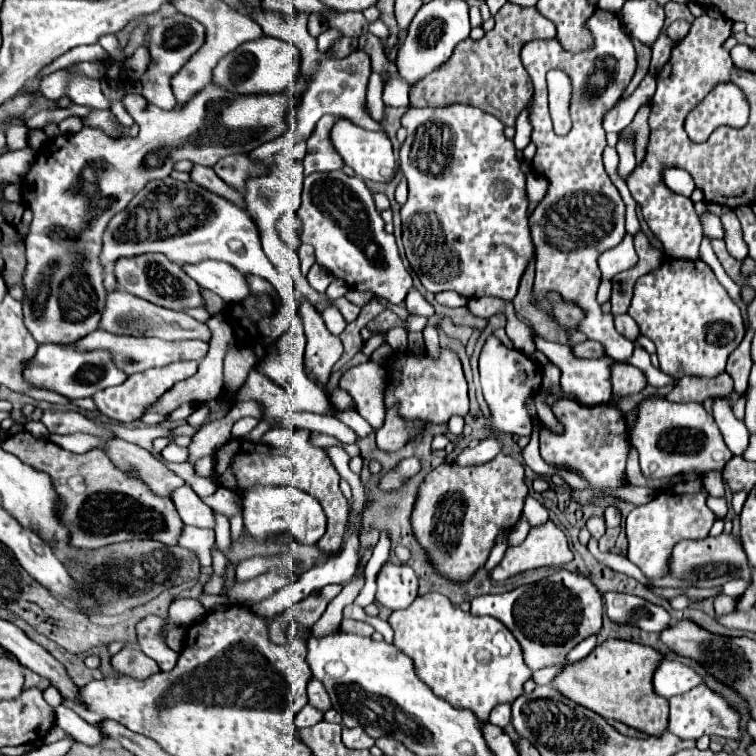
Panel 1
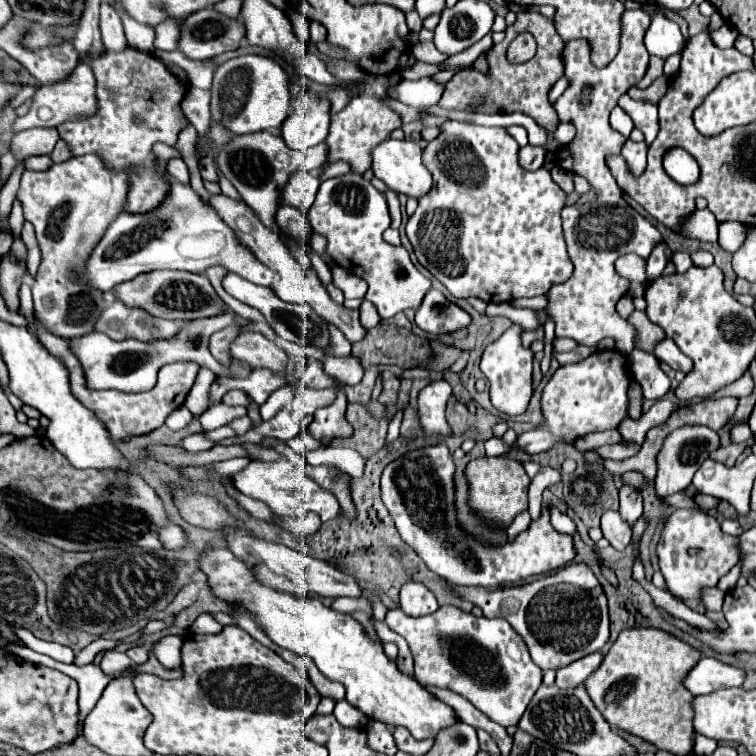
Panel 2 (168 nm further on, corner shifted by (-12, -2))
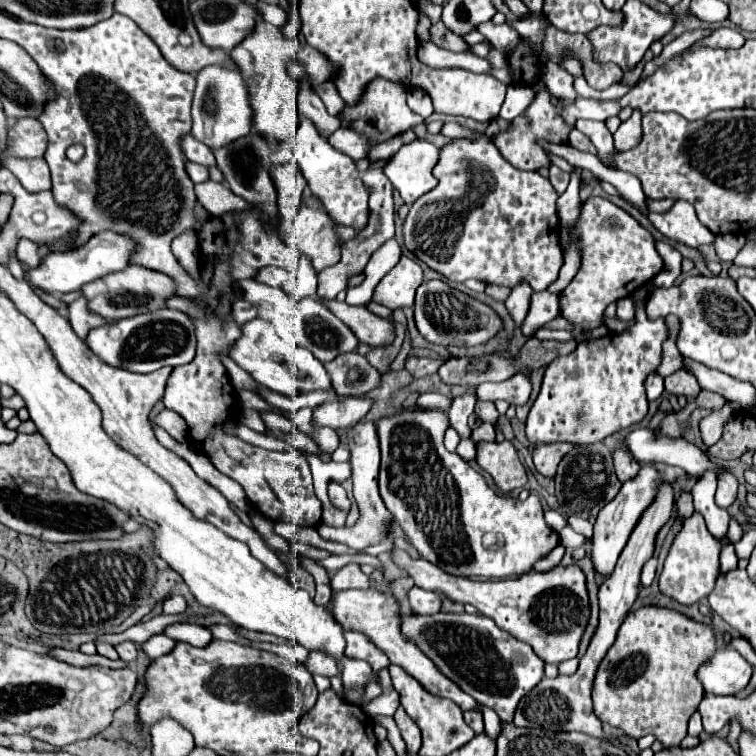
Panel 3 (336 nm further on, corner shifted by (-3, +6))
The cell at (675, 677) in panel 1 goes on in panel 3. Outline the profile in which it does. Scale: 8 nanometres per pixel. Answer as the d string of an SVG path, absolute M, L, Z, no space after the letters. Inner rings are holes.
M719 649L711 661L703 669L699 669L699 679L707 693L713 695L737 695L743 691L751 679L753 667L745 661L745 657L729 649Z

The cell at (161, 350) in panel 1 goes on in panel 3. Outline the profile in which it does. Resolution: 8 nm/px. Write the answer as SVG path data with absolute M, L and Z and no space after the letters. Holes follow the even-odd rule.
M237 299L233 303L233 319L239 323L239 325L245 325L247 321L255 319L259 315L257 307L253 307L251 303L247 303L245 299Z

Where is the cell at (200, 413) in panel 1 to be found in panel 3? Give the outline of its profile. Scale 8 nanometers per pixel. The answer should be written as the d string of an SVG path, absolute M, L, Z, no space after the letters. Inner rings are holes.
M261 411L260 413L268 429L271 430L277 429L281 431L286 431L288 433L299 432L298 428L292 421L288 420L286 417L278 413L266 412L266 411Z

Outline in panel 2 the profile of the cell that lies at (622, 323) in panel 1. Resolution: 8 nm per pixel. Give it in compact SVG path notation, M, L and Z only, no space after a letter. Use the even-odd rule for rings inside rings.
M662 339L660 343L656 343L654 355L660 361L666 361L672 369L680 369L682 373L688 373L692 369L692 361L688 361L688 357L684 357L684 353L680 353L680 349L676 347L676 343L672 339Z

